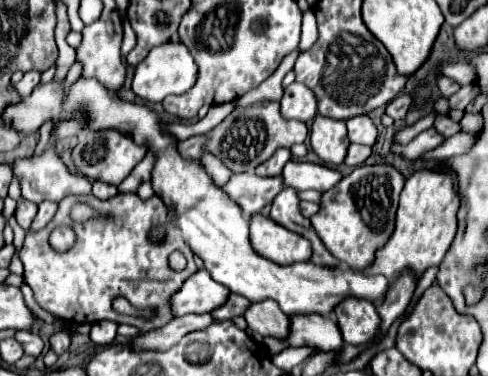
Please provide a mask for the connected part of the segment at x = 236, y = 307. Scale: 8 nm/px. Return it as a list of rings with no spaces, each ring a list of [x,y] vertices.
[[[230,293],[228,295],[228,303],[224,303],[224,307],[218,307],[216,311],[212,311],[212,317],[218,319],[218,321],[224,321],[224,319],[232,319],[236,315],[242,315],[246,309],[248,309],[250,301],[244,299],[242,295],[236,295],[236,293]]]

